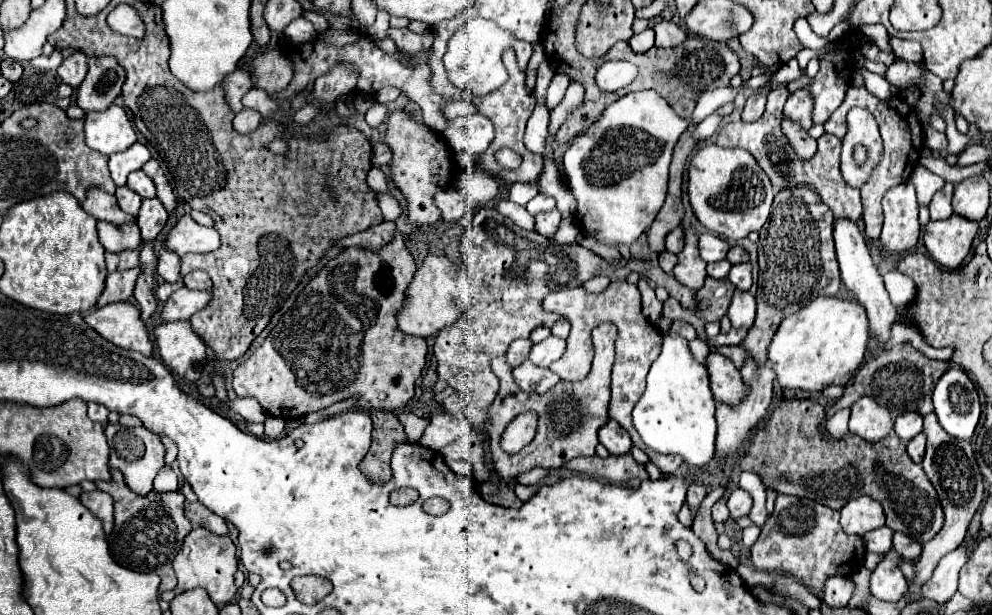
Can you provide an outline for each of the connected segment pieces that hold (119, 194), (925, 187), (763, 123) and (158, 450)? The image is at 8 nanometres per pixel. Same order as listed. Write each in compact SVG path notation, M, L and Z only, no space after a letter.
M118 187L116 189L116 199L118 199L118 205L120 205L120 209L122 211L126 211L126 213L130 213L130 215L138 215L138 209L140 209L140 205L142 205L142 199L132 191L132 189L128 189L128 187Z
M918 165L910 177L910 181L916 185L916 195L918 195L918 201L920 205L928 205L932 195L944 187L944 179L930 173L926 167Z
M778 85L776 89L772 89L768 93L768 103L766 103L766 111L764 115L754 121L754 123L728 123L726 127L722 127L722 131L718 133L718 145L722 147L742 147L746 151L750 151L754 155L754 159L758 161L758 165L762 165L764 173L770 177L770 183L774 185L774 193L782 191L782 189L792 189L798 185L806 185L810 189L814 189L822 201L834 211L834 217L846 217L850 221L858 221L862 217L862 201L860 201L860 189L850 187L848 183L844 183L842 175L840 175L840 147L842 141L834 135L822 135L818 139L818 151L816 157L810 161L802 161L794 149L790 147L790 143L786 141L782 129L780 129L780 121L782 121L783 107L790 95L786 85Z
M120 423L106 425L104 433L106 433L106 439L108 439L108 445L112 447L112 449L110 449L108 467L110 467L110 469L120 469L120 471L124 473L126 485L128 485L136 495L146 497L146 493L152 491L152 481L154 481L154 477L156 477L158 471L164 467L164 453L166 453L166 449L164 449L164 445L162 445L160 437L154 435L154 433L150 433L146 427L128 429L128 427L122 427Z

